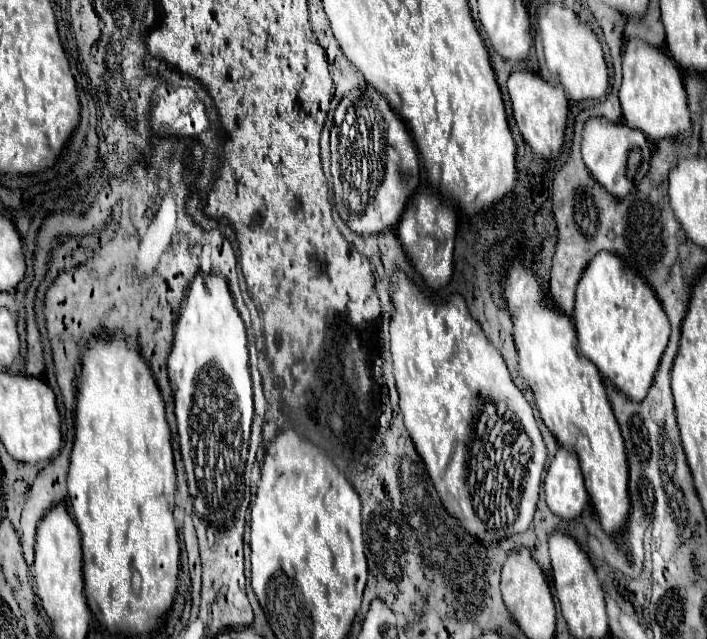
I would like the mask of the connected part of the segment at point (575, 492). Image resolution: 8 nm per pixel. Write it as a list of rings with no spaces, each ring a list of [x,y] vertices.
[[[562,447],[546,469],[544,479],[544,501],[548,509],[564,519],[578,519],[588,505],[588,493],[580,473],[580,463],[574,453],[566,453]]]

